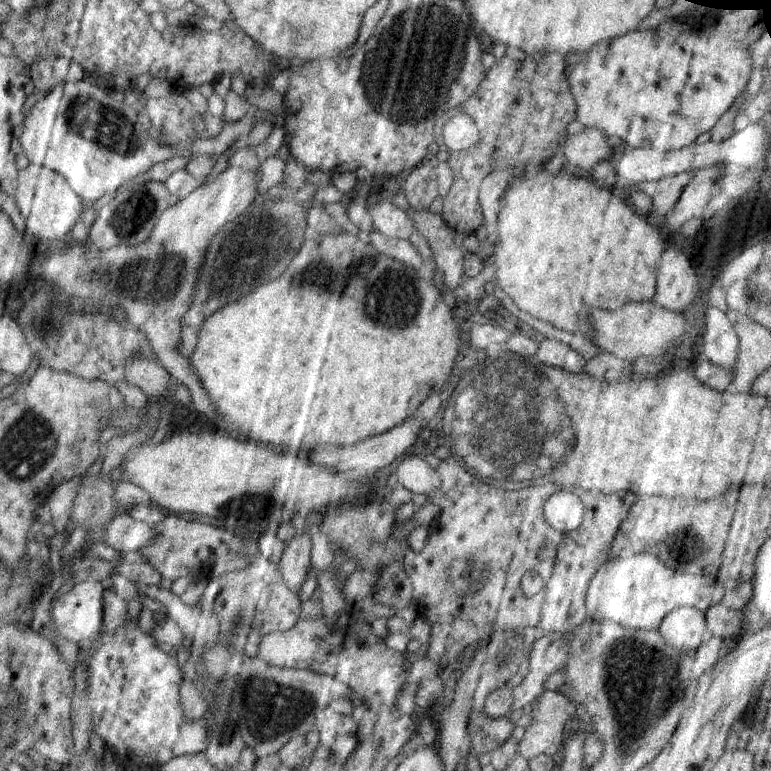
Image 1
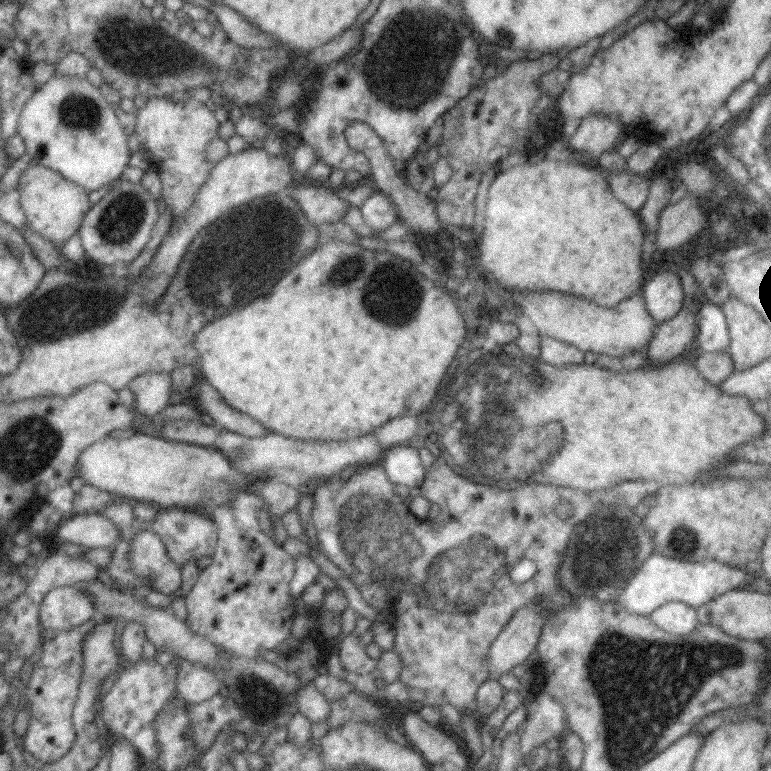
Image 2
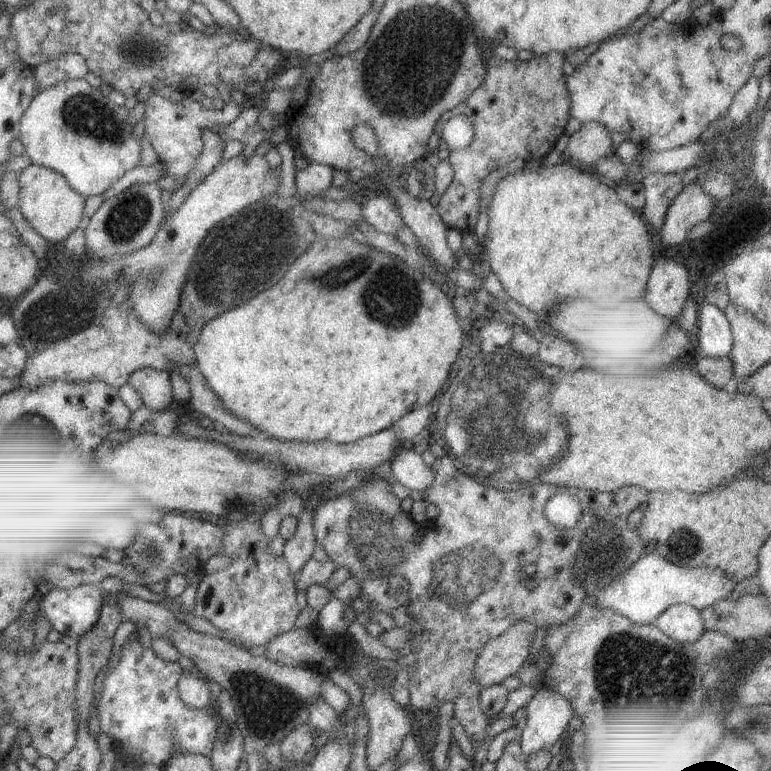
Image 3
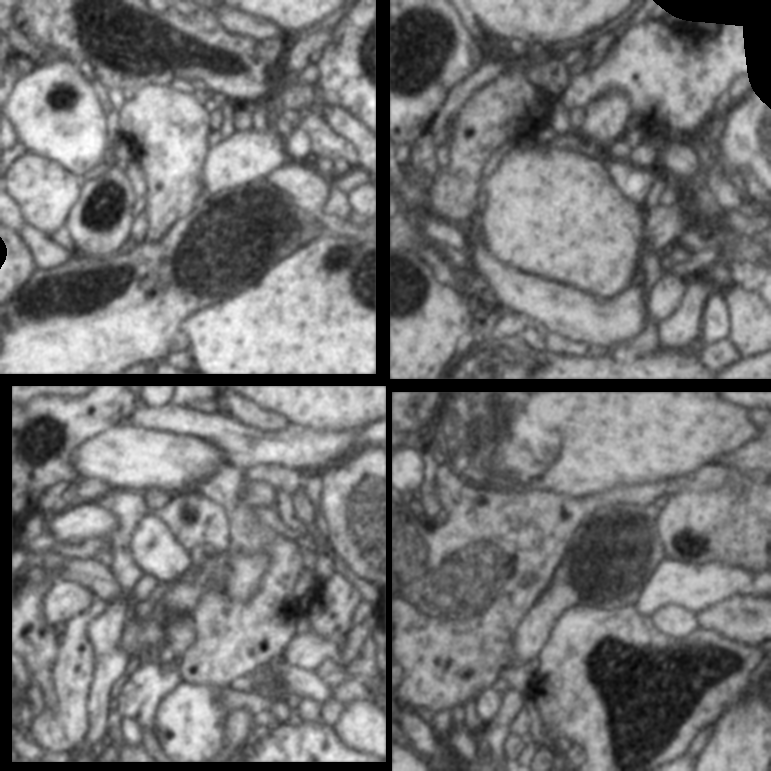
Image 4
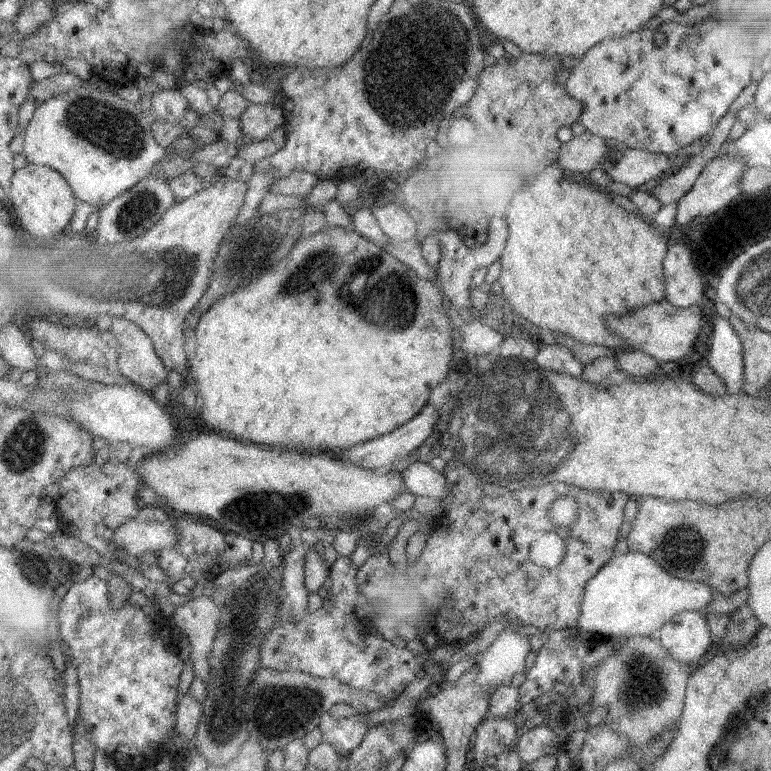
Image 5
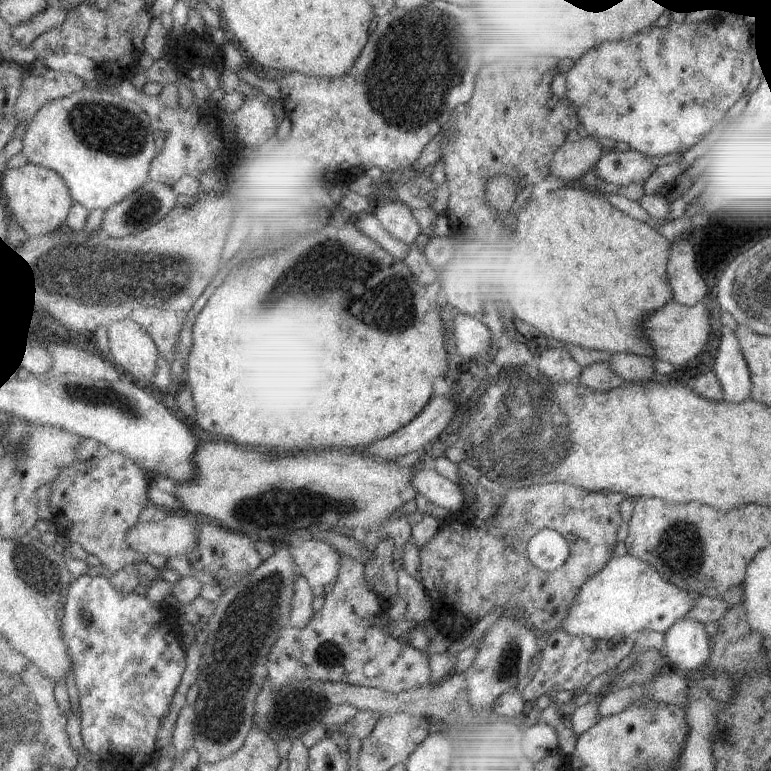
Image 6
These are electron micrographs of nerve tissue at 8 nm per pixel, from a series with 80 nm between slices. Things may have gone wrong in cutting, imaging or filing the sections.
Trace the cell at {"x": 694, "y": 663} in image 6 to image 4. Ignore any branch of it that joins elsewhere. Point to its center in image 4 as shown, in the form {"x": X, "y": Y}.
{"x": 672, "y": 620}

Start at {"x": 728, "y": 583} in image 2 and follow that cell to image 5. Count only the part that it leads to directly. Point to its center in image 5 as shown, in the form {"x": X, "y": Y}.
{"x": 631, "y": 595}

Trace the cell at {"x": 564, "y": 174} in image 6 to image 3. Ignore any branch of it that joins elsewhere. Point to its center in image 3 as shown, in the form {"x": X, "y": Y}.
{"x": 590, "y": 142}

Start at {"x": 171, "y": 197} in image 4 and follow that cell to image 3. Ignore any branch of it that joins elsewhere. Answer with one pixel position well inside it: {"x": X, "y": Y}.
{"x": 175, "y": 130}

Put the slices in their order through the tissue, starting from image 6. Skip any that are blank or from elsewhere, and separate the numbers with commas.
6, 5, 1, 3, 2, 4

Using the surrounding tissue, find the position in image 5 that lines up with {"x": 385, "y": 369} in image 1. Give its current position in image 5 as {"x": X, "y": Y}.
{"x": 385, "y": 369}

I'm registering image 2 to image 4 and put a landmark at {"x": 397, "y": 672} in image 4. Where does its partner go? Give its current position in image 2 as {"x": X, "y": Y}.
{"x": 391, "y": 666}

